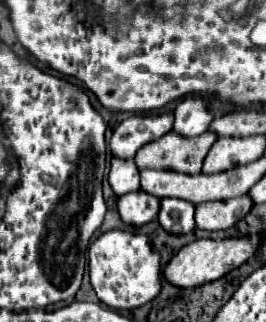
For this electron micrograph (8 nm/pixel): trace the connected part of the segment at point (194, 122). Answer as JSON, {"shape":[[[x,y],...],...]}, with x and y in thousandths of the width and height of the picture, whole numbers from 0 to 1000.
{"shape":[[[707,304],[662,329],[647,404],[684,429],[722,429],[767,416],[797,373],[805,354],[782,342],[759,304]]]}

